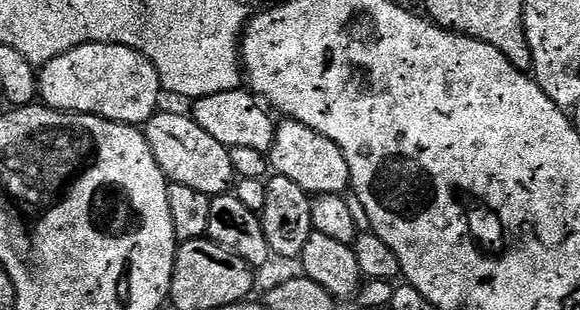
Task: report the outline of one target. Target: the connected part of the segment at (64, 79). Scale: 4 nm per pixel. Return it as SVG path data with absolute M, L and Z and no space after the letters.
M92 42L71 48L63 56L55 56L47 65L40 67L37 76L37 92L40 101L52 110L60 110L62 114L90 114L96 118L106 118L112 122L121 122L124 126L144 127L158 113L163 97L161 77L138 50L132 50L119 44Z

